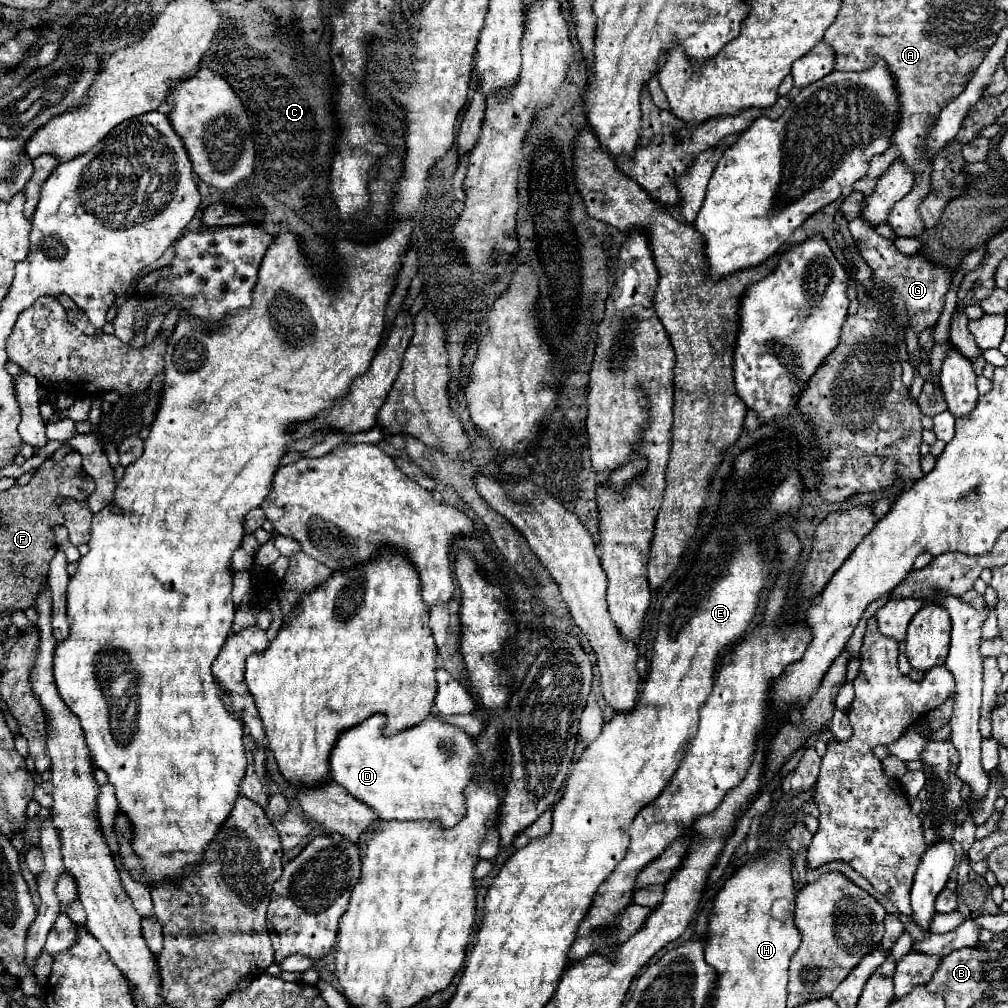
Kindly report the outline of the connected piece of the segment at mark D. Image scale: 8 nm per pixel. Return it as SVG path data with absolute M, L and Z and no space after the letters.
M372 715L360 725L344 731L336 747L330 755L330 773L332 779L342 785L350 795L372 807L384 821L436 821L442 829L454 827L466 813L466 799L464 789L468 783L480 779L480 773L472 769L472 763L476 761L476 745L470 735L466 735L460 727L450 725L444 719L438 719L434 715L426 717L426 721L400 731L392 737L382 735L384 727L384 715Z

